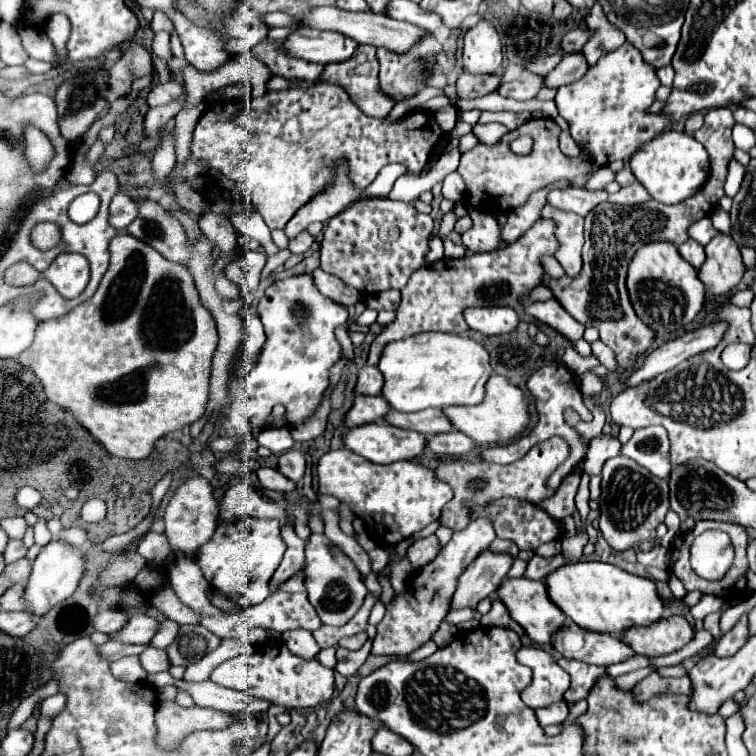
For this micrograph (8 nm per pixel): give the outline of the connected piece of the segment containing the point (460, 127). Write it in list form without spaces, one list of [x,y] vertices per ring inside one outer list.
[[[457,107],[457,120],[456,120],[455,127],[450,132],[450,137],[451,138],[461,139],[463,136],[468,134],[472,130],[472,126],[471,125],[469,125],[467,123],[463,123],[461,121],[461,119],[460,119],[461,112],[462,112],[461,109],[459,109]]]

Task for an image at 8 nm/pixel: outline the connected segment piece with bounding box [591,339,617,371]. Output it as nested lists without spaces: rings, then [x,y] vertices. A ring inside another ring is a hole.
[[[597,339],[597,341],[591,343],[591,351],[593,351],[593,355],[599,357],[599,361],[601,361],[609,371],[615,371],[615,369],[617,369],[617,363],[615,363],[615,355],[613,355],[613,351],[611,351],[607,345],[603,345],[601,339]]]

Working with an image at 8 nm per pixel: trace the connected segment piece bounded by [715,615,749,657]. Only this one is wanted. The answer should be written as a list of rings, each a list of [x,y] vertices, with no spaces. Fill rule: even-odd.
[[[743,615],[743,617],[735,623],[735,627],[719,639],[719,643],[717,643],[717,647],[715,647],[715,657],[731,657],[731,655],[735,655],[735,653],[745,645],[747,639],[749,639],[747,615]]]

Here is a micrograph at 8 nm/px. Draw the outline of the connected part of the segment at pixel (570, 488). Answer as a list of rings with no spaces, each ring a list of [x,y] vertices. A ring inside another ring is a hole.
[[[571,473],[569,477],[565,477],[565,481],[559,485],[557,493],[553,497],[549,497],[547,501],[539,503],[539,507],[545,509],[551,517],[557,517],[557,519],[565,519],[567,515],[573,515],[579,479],[581,479],[579,473]]]

